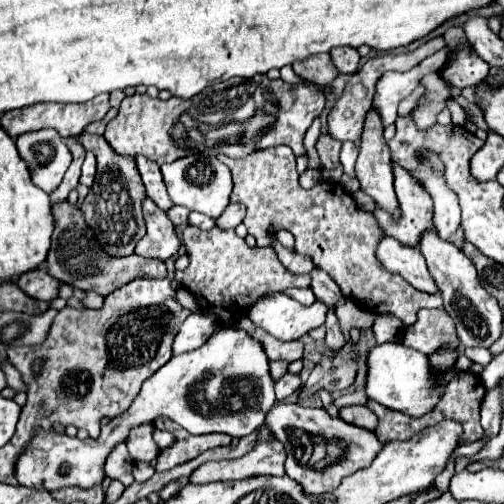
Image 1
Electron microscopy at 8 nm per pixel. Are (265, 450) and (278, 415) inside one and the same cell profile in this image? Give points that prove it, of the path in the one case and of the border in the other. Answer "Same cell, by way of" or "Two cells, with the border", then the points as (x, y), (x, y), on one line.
Two cells, with the border (264, 427), (267, 427), (270, 430), (271, 436), (276, 437), (285, 447), (286, 462), (284, 463), (284, 469), (286, 475)

